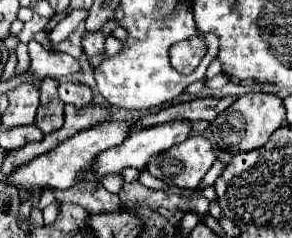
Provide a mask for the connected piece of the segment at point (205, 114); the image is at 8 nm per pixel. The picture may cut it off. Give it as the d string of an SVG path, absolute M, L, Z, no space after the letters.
M225 96L225 98L197 98L191 102L183 102L183 104L173 104L163 108L157 114L147 114L141 116L139 122L133 126L133 132L145 128L145 126L153 126L159 122L169 122L169 120L215 120L217 114L221 114L225 108L229 108L233 102L237 100L237 96Z

